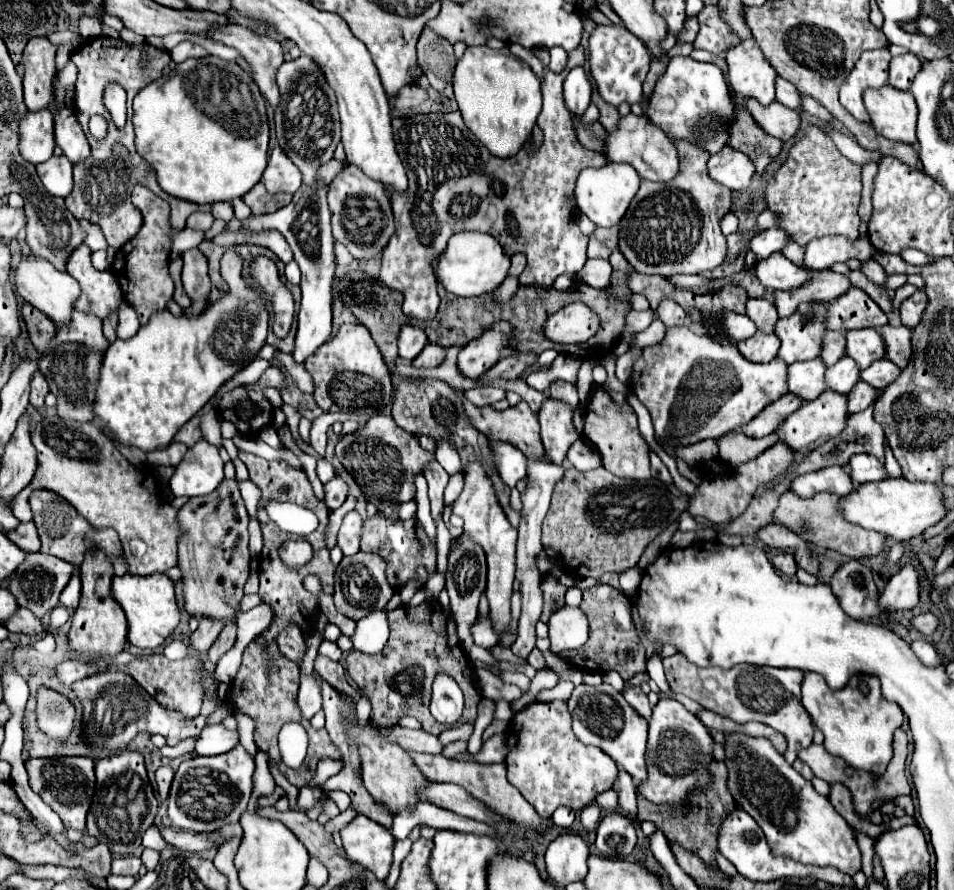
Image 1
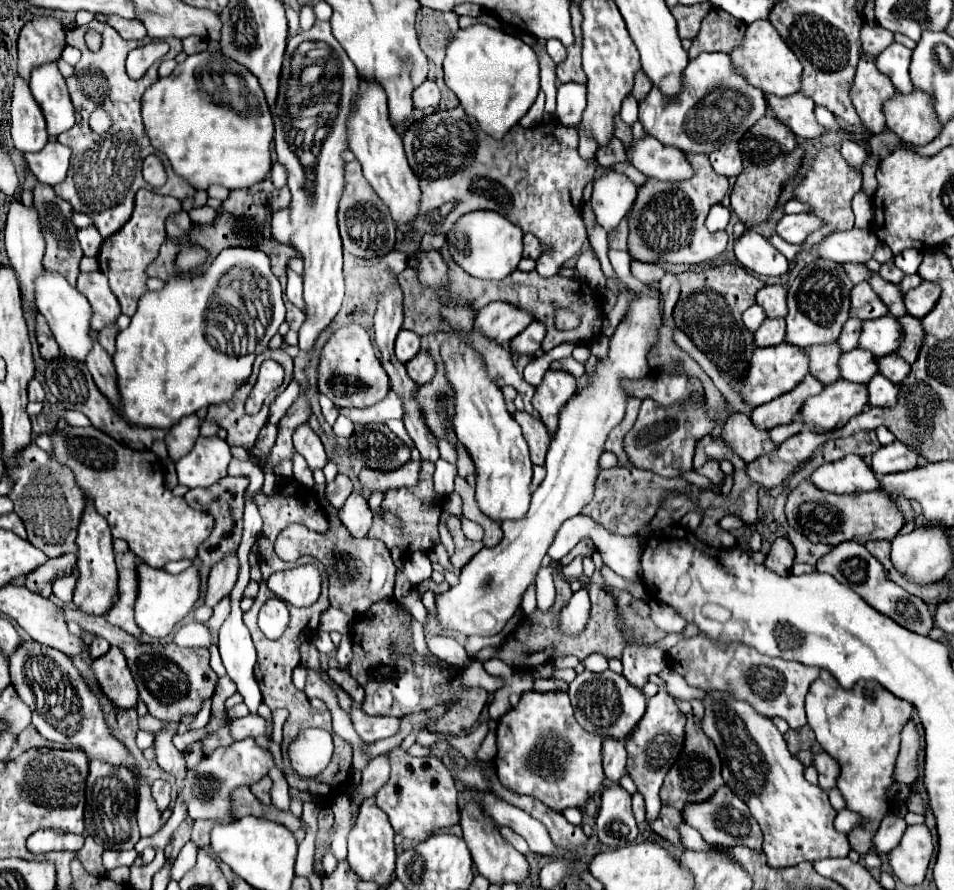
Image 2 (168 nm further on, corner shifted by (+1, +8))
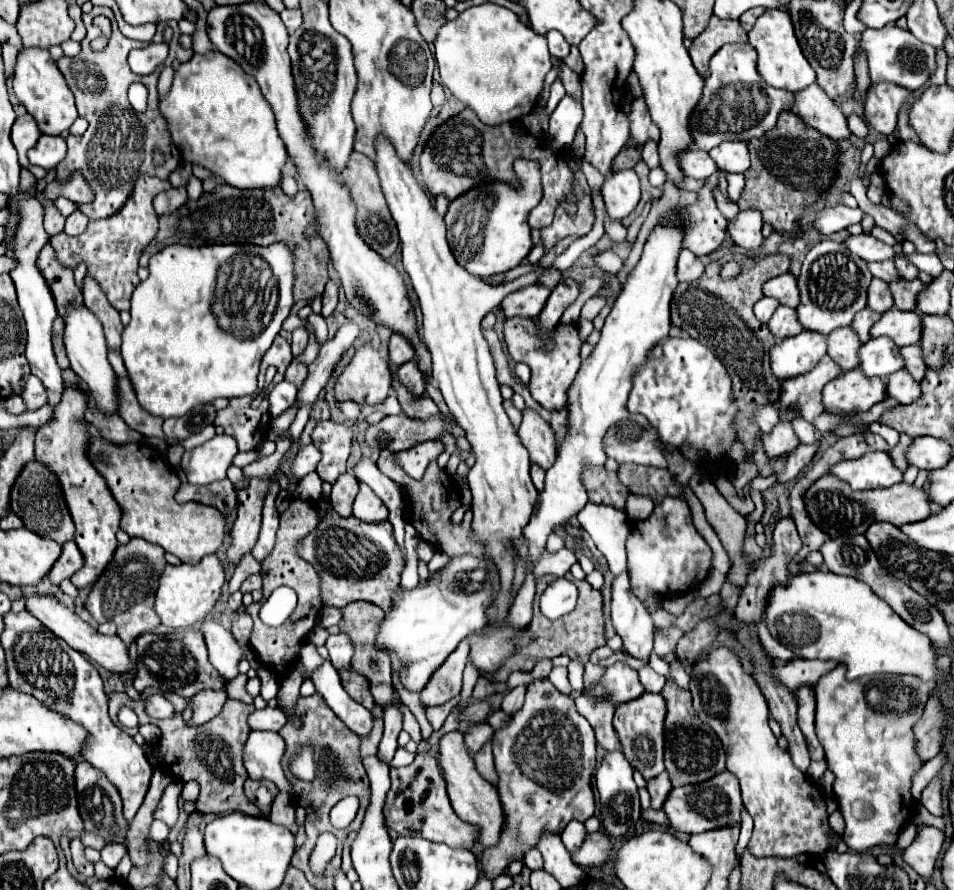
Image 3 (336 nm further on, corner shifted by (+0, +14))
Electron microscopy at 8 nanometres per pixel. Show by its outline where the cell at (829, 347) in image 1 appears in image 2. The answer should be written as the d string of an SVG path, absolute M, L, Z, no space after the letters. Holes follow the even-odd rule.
M848 319L846 325L842 327L842 333L840 333L840 339L838 339L838 345L842 347L842 351L850 351L854 347L858 347L858 337L860 337L860 329L862 327L862 321L860 319Z

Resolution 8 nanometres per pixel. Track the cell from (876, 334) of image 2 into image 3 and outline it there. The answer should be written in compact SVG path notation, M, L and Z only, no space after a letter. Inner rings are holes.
M889 309L881 319L871 327L871 337L889 337L897 347L915 345L919 341L919 313Z

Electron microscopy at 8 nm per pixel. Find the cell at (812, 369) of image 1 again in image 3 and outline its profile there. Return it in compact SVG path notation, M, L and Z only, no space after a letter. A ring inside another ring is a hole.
M851 327L835 329L827 335L827 355L841 367L841 371L851 371L857 367L859 339Z

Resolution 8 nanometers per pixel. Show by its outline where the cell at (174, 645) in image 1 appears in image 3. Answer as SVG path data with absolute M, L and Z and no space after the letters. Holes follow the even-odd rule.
M205 619L201 623L199 631L203 633L205 645L209 649L209 661L221 673L221 677L225 681L223 689L227 689L231 679L235 679L239 675L237 663L239 663L243 653L239 653L239 645L235 643L231 631L221 627L217 621Z

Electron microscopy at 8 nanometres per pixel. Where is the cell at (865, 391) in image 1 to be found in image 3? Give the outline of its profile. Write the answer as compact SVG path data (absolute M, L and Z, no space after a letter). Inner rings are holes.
M905 369L891 373L887 377L887 397L899 401L901 405L907 405L919 399L919 383Z

